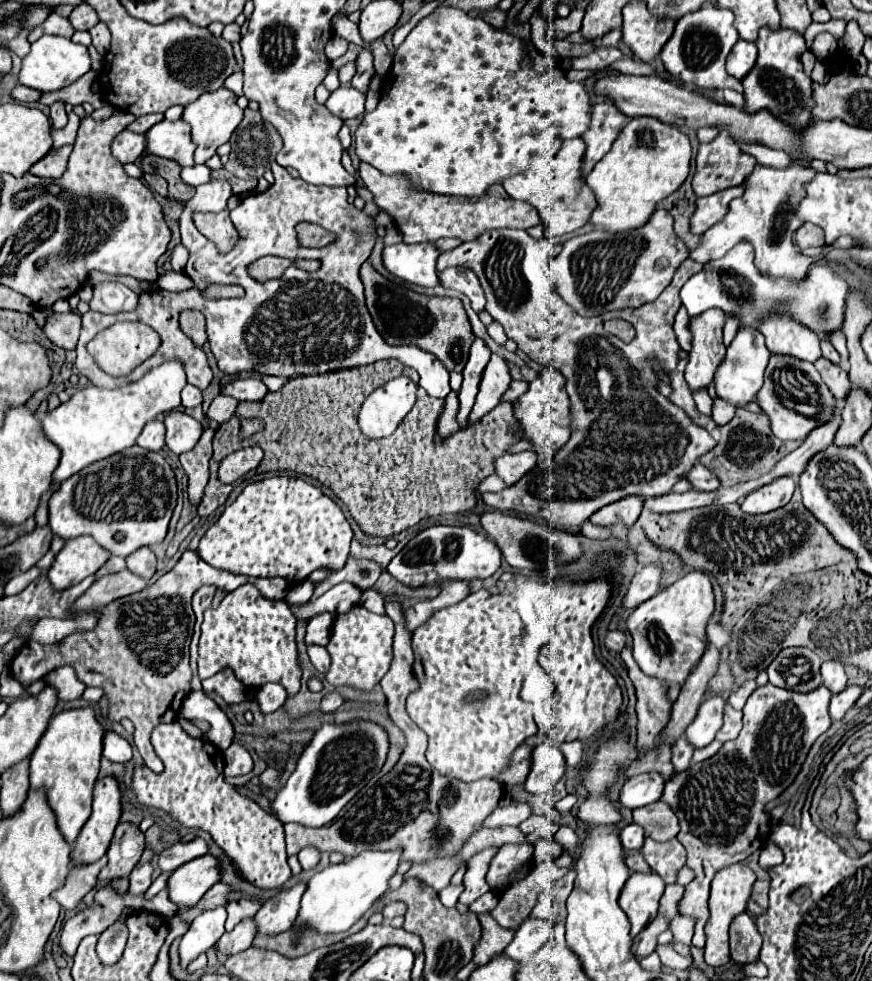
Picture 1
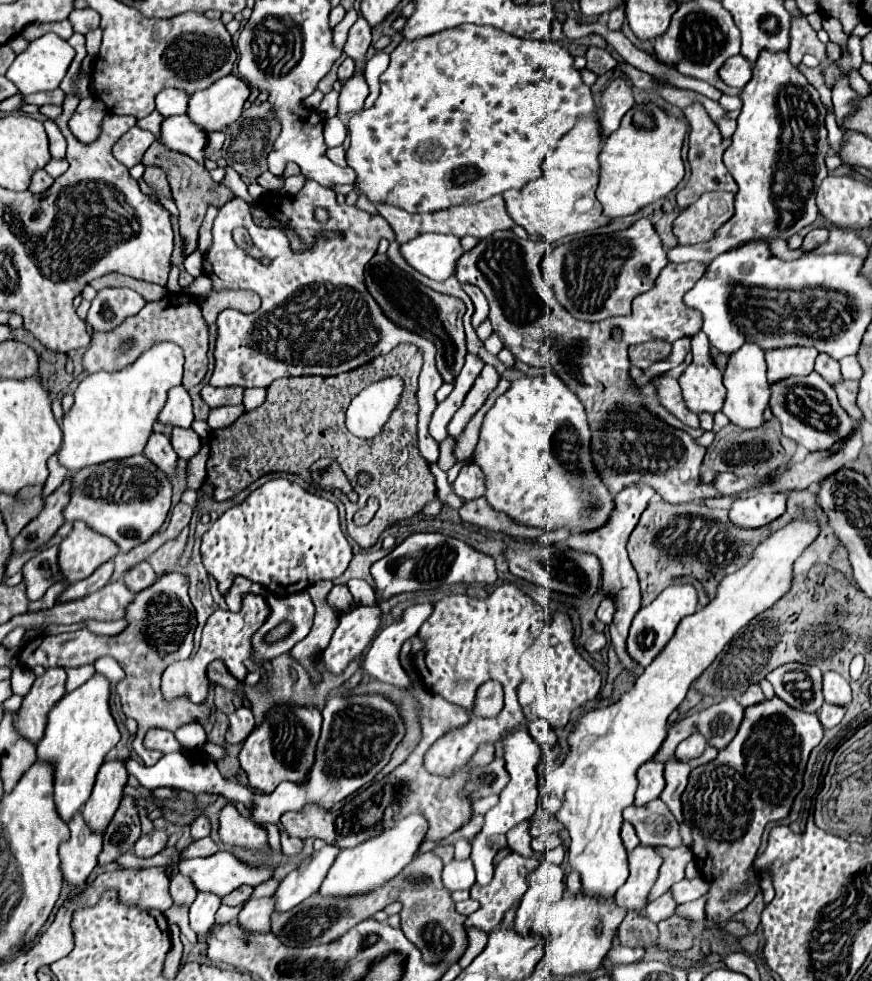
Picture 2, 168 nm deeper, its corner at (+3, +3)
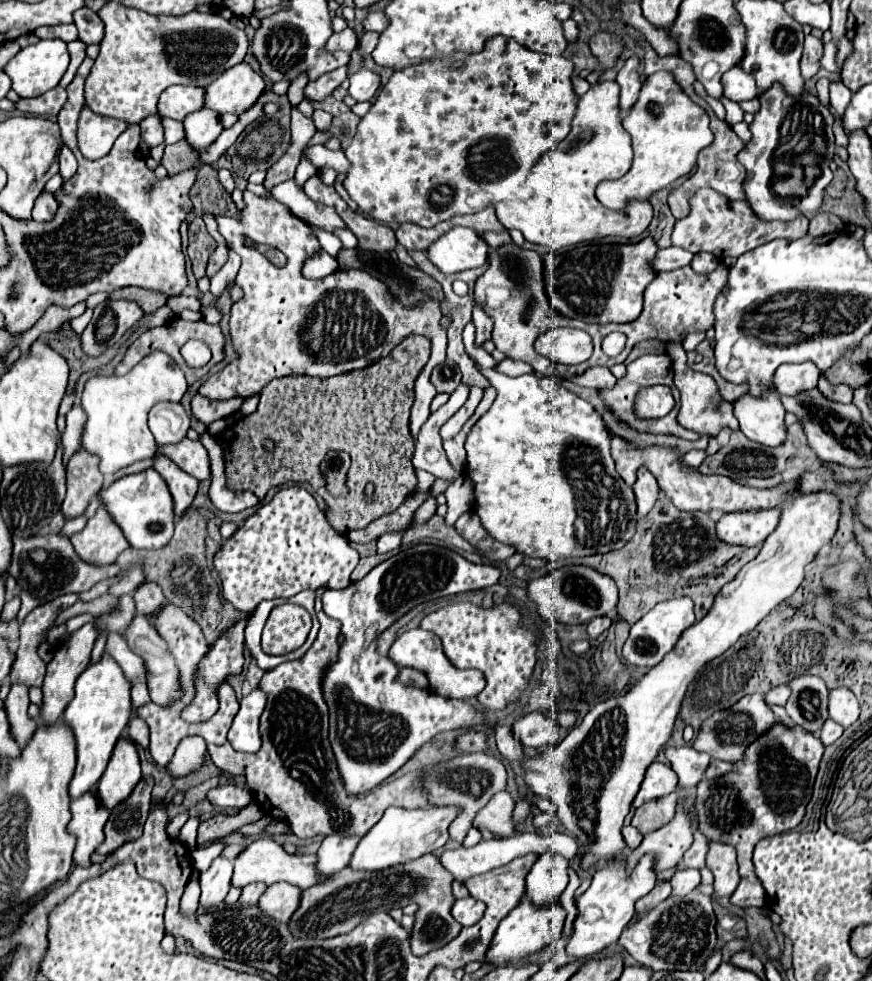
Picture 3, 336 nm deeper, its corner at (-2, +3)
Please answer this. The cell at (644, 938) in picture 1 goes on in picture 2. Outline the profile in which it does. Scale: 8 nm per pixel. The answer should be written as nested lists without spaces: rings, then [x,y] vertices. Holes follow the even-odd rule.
[[[665,892],[663,896],[659,896],[657,900],[649,902],[645,906],[645,916],[653,922],[653,924],[659,924],[661,920],[667,920],[669,916],[673,916],[675,912],[675,900],[671,898],[671,892]]]

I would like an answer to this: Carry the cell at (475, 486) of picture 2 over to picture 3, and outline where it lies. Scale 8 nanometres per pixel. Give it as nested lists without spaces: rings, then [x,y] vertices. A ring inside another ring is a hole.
[[[460,476],[454,484],[450,484],[444,492],[446,496],[446,504],[448,504],[448,512],[444,516],[444,524],[452,526],[460,514],[464,514],[466,510],[472,508],[472,490],[470,490],[470,482]]]

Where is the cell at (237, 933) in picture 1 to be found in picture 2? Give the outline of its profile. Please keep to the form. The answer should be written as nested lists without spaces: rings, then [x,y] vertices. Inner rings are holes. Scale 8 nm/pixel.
[[[273,898],[249,900],[239,912],[239,926],[245,932],[269,932],[269,918],[273,914]]]

